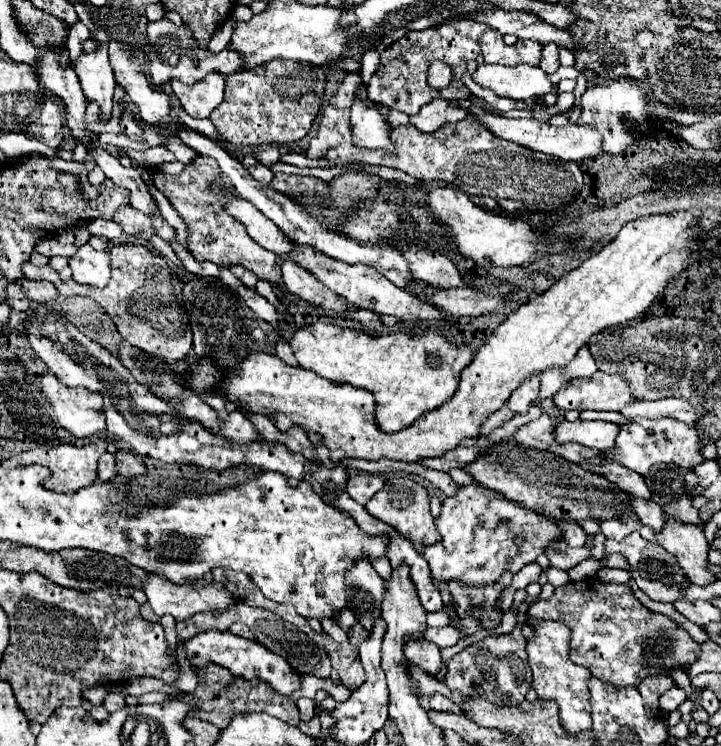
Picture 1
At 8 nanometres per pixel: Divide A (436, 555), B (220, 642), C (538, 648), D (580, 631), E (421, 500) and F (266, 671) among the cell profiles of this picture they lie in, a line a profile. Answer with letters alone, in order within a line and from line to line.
A
B F
C
D
E

